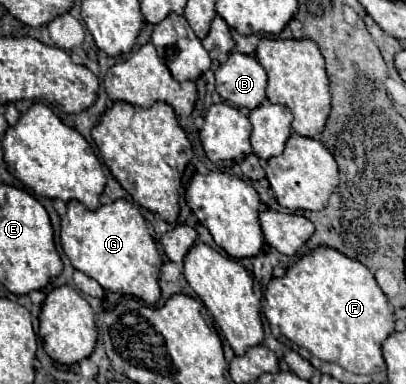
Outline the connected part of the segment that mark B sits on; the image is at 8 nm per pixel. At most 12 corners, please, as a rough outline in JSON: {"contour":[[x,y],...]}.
{"contour":[[234,51],[216,71],[216,91],[234,107],[266,99],[266,71]]}

